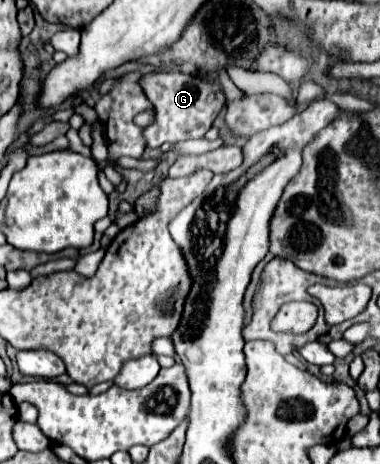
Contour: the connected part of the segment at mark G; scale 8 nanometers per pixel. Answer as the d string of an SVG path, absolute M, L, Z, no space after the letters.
M154 71L142 75L142 91L156 107L156 121L144 131L150 149L156 149L166 141L174 145L178 141L204 137L226 103L226 97L216 83L202 83L202 79L194 79L194 75L180 71Z

